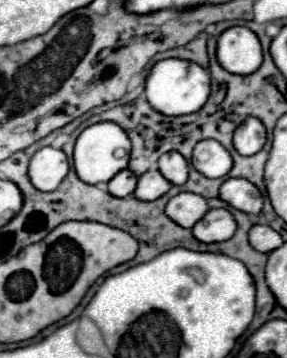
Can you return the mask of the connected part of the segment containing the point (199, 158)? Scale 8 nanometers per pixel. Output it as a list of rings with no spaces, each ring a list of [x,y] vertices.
[[[215,139],[199,141],[193,149],[191,163],[205,177],[225,177],[233,167],[231,155]]]

